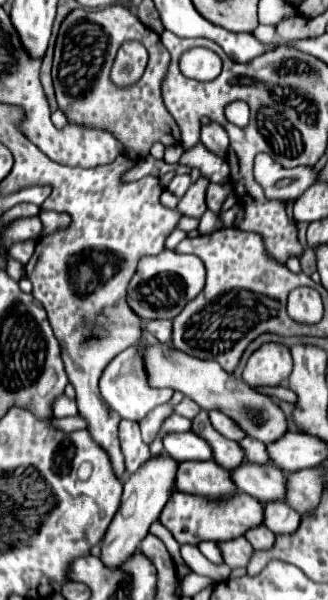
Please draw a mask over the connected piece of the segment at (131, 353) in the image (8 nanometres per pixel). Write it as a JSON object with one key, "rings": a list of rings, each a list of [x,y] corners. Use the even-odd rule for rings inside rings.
{"rings":[[[131,346],[127,350],[123,350],[121,354],[117,354],[113,358],[113,362],[105,368],[101,380],[99,380],[99,388],[101,388],[101,396],[107,402],[109,408],[119,410],[121,418],[145,418],[147,412],[151,412],[155,406],[159,404],[167,404],[173,396],[171,388],[163,388],[163,390],[155,390],[149,382],[147,382],[147,372],[145,372],[145,362],[141,356],[141,346]]]}

